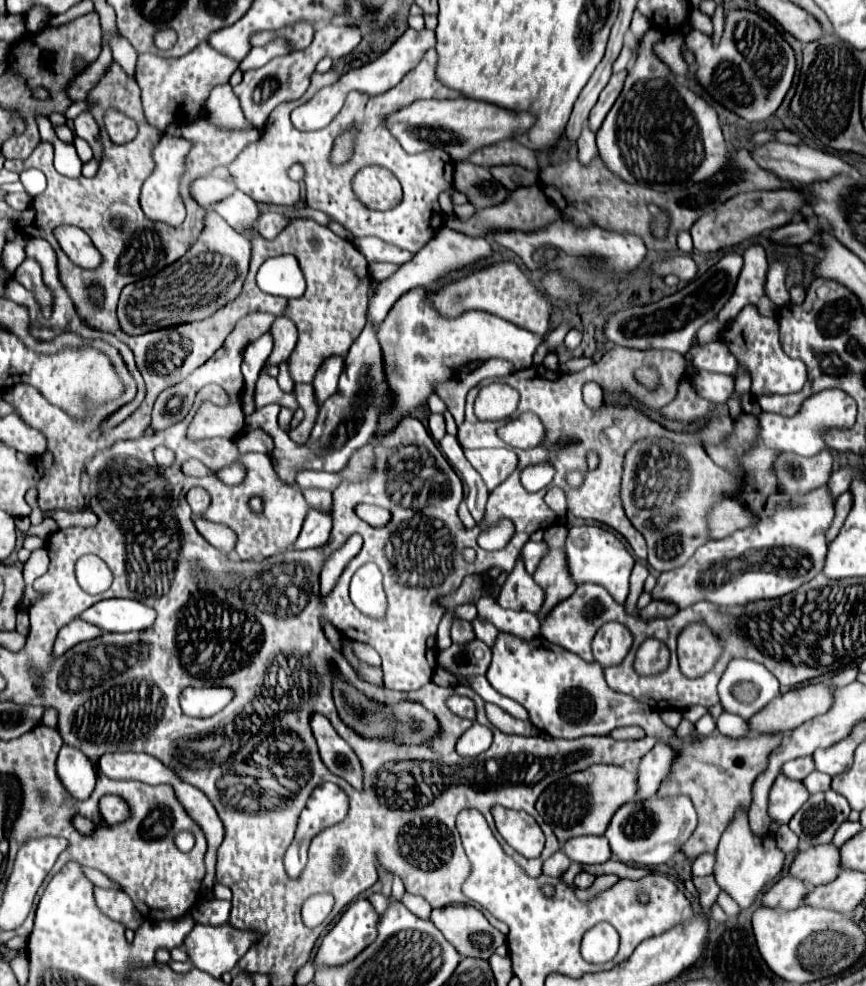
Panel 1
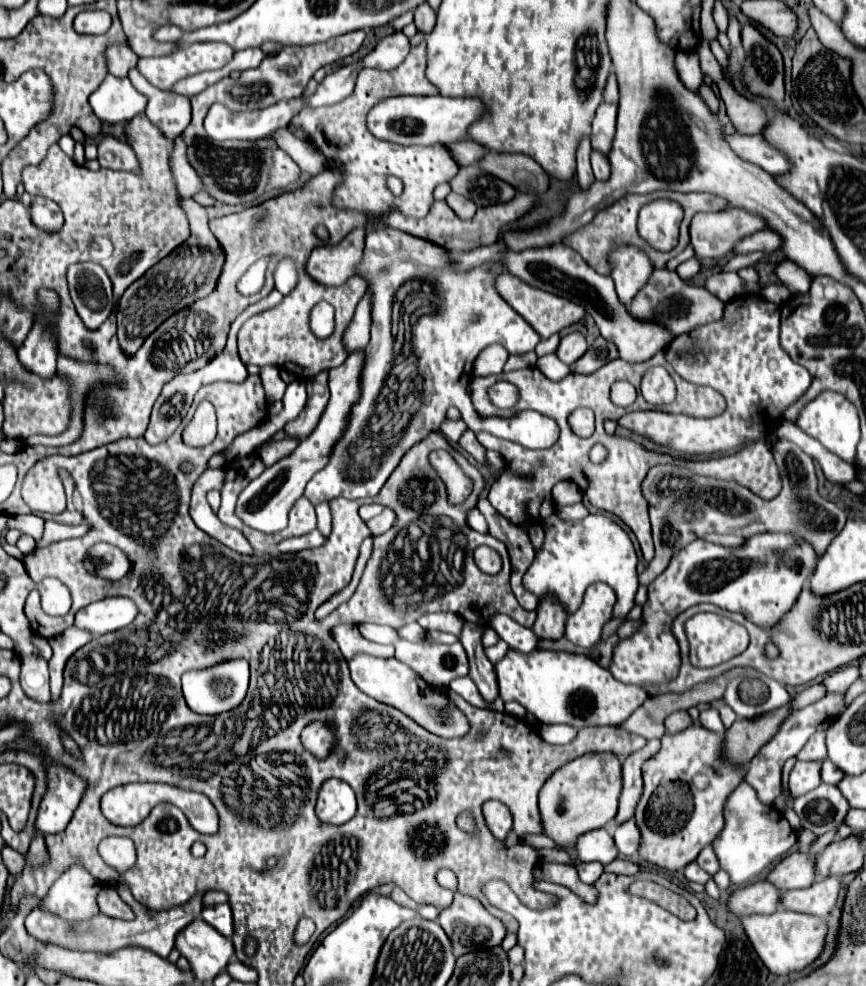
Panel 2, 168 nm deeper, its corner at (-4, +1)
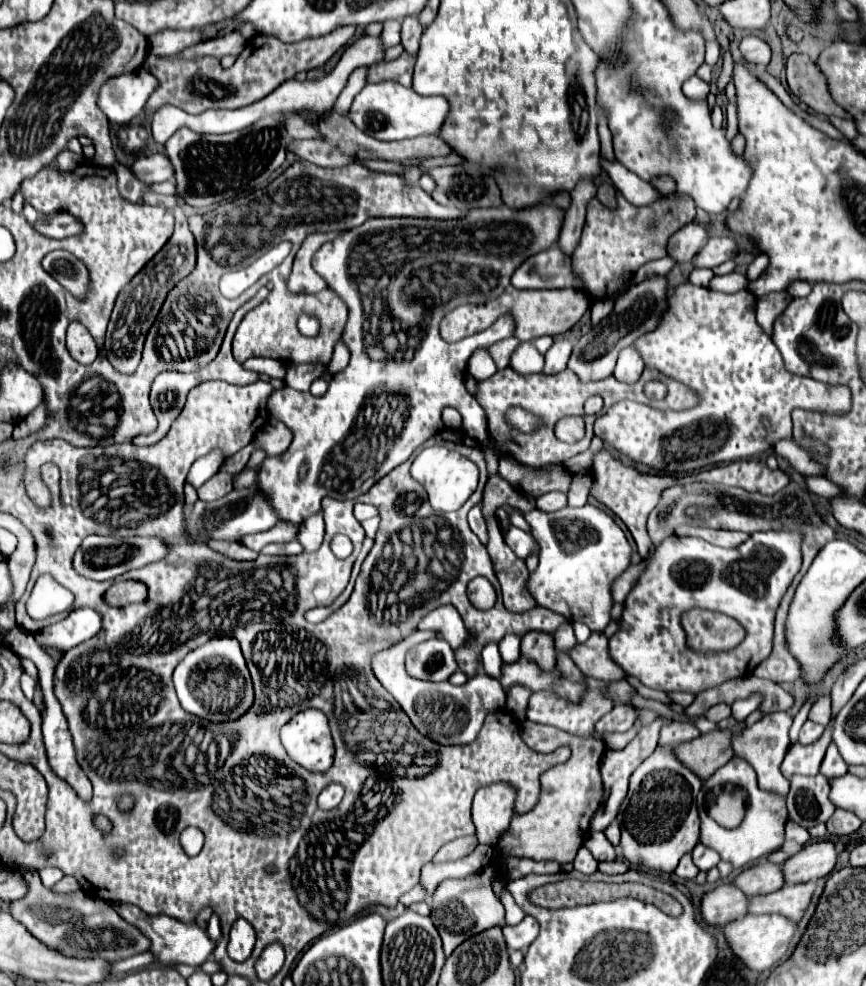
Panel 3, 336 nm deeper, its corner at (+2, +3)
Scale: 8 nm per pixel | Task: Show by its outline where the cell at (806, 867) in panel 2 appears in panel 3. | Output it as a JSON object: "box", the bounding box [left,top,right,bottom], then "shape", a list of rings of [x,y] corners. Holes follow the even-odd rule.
{"box":[731,860,783,898],"shape":[[[763,860],[751,868],[745,868],[741,874],[737,874],[731,880],[731,884],[737,886],[743,894],[749,894],[749,898],[757,896],[757,894],[775,892],[783,886],[781,866]]]}

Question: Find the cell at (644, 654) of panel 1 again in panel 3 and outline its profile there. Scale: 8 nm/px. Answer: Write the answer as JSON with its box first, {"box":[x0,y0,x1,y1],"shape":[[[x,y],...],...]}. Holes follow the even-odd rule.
{"box":[609,532,801,694],"shape":[[[755,532],[747,542],[737,548],[725,550],[717,548],[699,538],[679,538],[669,536],[661,546],[653,548],[645,558],[645,570],[637,578],[631,594],[625,598],[623,614],[619,620],[619,630],[609,640],[609,652],[615,664],[619,664],[627,676],[639,678],[645,686],[663,692],[691,692],[699,694],[707,688],[715,688],[727,680],[749,676],[759,662],[771,654],[773,646],[773,620],[775,610],[789,588],[793,576],[801,568],[801,546],[775,546],[769,532]],[[691,608],[705,608],[723,612],[735,618],[745,628],[745,638],[733,650],[723,652],[695,652],[687,646],[687,636],[681,626],[681,614]]]}

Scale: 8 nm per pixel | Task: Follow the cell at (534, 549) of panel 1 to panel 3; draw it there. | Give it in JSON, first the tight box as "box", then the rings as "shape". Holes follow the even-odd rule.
{"box":[525,506,631,632],"shape":[[[597,506],[561,508],[557,512],[525,512],[531,534],[541,546],[539,568],[529,576],[529,590],[537,604],[559,612],[569,622],[583,622],[593,632],[603,632],[613,606],[611,582],[629,566],[631,546],[615,520]]]}

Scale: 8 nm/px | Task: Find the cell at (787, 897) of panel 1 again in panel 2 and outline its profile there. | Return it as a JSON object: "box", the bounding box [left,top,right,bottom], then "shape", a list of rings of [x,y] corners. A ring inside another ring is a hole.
{"box":[729,882,781,916],"shape":[[[755,882],[739,888],[729,898],[729,910],[737,916],[749,914],[773,914],[781,906],[781,890],[771,882]]]}

